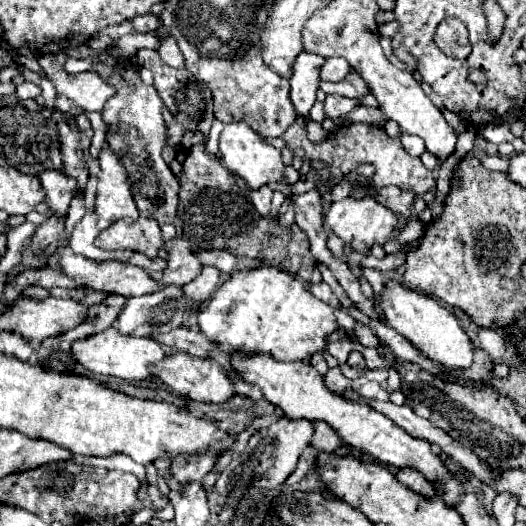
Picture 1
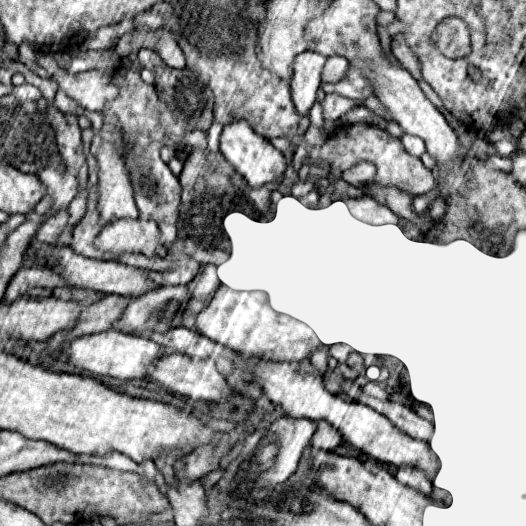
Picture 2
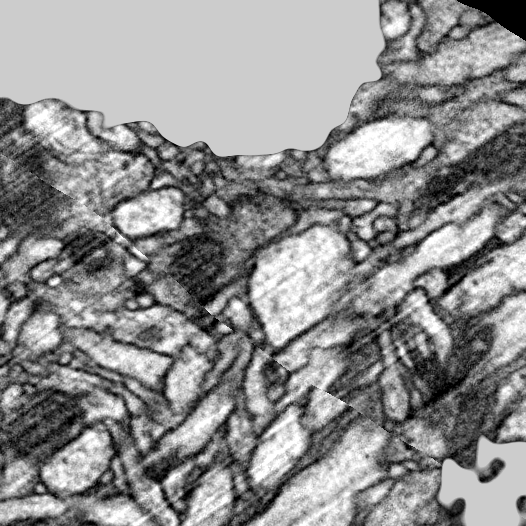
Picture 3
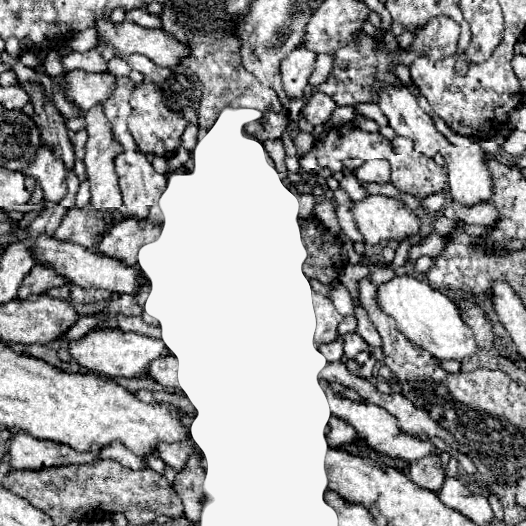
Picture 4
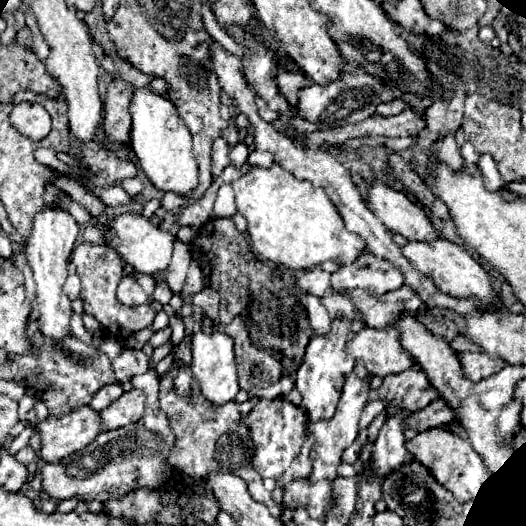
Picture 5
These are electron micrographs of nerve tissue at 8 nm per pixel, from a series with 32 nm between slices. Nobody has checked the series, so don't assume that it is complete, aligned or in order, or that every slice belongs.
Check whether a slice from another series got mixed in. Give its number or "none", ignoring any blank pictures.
none

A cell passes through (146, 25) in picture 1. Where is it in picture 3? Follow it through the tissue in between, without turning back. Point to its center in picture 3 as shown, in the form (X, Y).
(3, 251)

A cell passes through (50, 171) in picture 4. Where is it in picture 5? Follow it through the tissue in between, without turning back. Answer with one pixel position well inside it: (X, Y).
(389, 450)

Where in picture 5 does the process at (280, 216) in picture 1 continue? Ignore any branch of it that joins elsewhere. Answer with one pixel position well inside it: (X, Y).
(208, 298)

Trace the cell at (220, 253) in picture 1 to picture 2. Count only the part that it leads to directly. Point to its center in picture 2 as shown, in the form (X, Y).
(218, 258)

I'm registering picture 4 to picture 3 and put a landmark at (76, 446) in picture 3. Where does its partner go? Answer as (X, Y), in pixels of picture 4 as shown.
(2, 176)

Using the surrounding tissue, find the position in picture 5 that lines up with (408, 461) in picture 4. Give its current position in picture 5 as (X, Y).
(247, 24)

